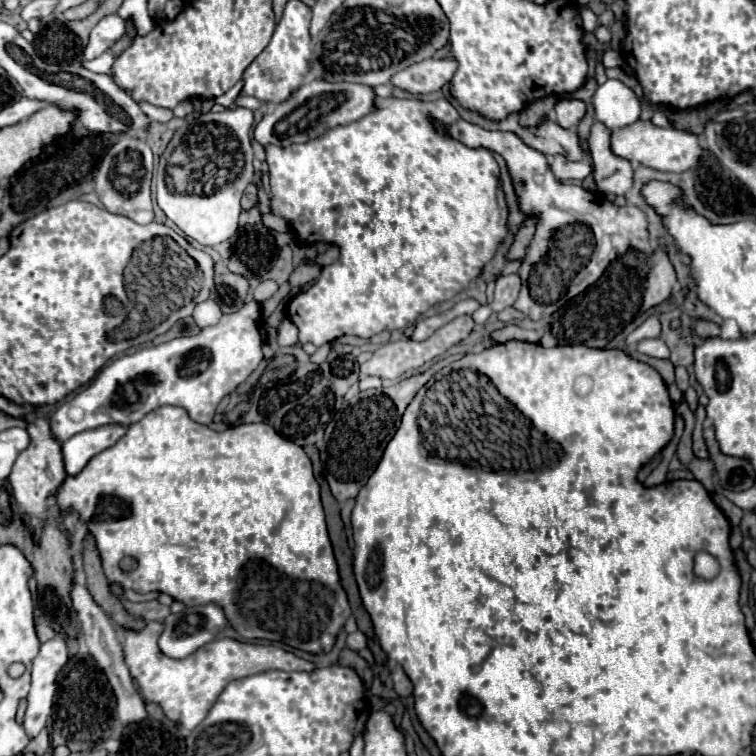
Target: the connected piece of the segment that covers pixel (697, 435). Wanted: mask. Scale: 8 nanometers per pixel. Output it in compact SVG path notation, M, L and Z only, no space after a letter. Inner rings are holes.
M702 405L698 407L700 409L700 415L696 419L696 429L694 429L694 455L698 459L708 459L708 451L706 451L706 445L704 445L704 439L702 439L702 421L704 421L704 413L702 413Z

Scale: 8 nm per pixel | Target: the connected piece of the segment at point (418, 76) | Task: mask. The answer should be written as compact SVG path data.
M450 57L426 59L396 73L392 77L392 85L406 89L414 95L432 93L432 91L440 91L446 83L450 83L456 69L458 69L458 63Z

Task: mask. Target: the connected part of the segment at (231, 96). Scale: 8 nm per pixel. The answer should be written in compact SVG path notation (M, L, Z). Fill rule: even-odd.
M242 83L240 85L234 85L232 89L228 89L224 95L220 95L220 97L214 97L214 103L220 103L220 105L224 105L224 107L234 107L234 101L238 99L238 89L242 89Z

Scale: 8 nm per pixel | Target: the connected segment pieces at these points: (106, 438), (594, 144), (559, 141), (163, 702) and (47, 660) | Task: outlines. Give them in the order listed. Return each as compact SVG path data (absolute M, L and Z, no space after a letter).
M110 425L110 429L90 429L90 433L78 433L60 443L66 475L78 475L94 455L112 447L124 433L126 427Z
M598 121L592 125L588 151L592 155L592 177L596 189L608 195L626 195L632 189L632 165L610 153L610 131L604 125L598 125Z
M450 99L456 107L460 117L470 123L490 131L512 132L518 135L528 147L544 153L544 155L564 155L568 161L580 161L584 157L584 151L578 143L578 135L574 129L564 129L558 123L546 119L538 127L522 127L518 123L518 113L510 113L502 121L488 121L478 111L464 109L456 99Z
M148 623L144 629L124 629L118 627L118 633L122 635L122 649L124 649L124 661L130 669L130 675L134 677L140 695L146 703L156 703L162 707L164 715L178 723L182 729L196 729L222 689L234 681L248 675L256 675L270 669L280 671L312 671L314 665L310 661L304 661L296 657L289 650L273 643L242 642L236 639L214 639L194 651L192 655L184 659L172 659L164 655L158 647L158 637L162 633L162 623Z
M54 637L42 643L40 653L32 667L32 687L26 695L28 707L24 713L24 731L28 737L36 737L47 725L54 709L56 675L68 661L68 649L62 637Z

